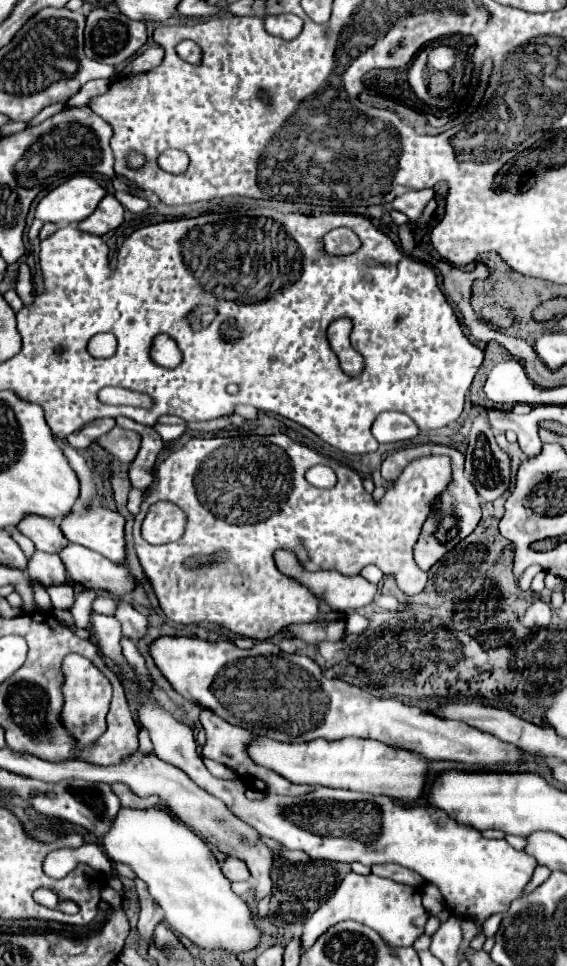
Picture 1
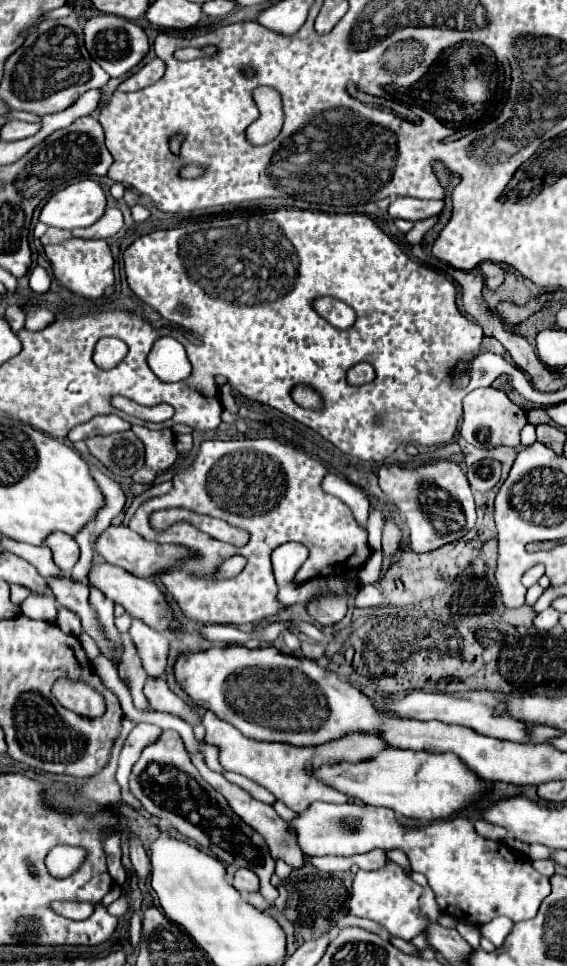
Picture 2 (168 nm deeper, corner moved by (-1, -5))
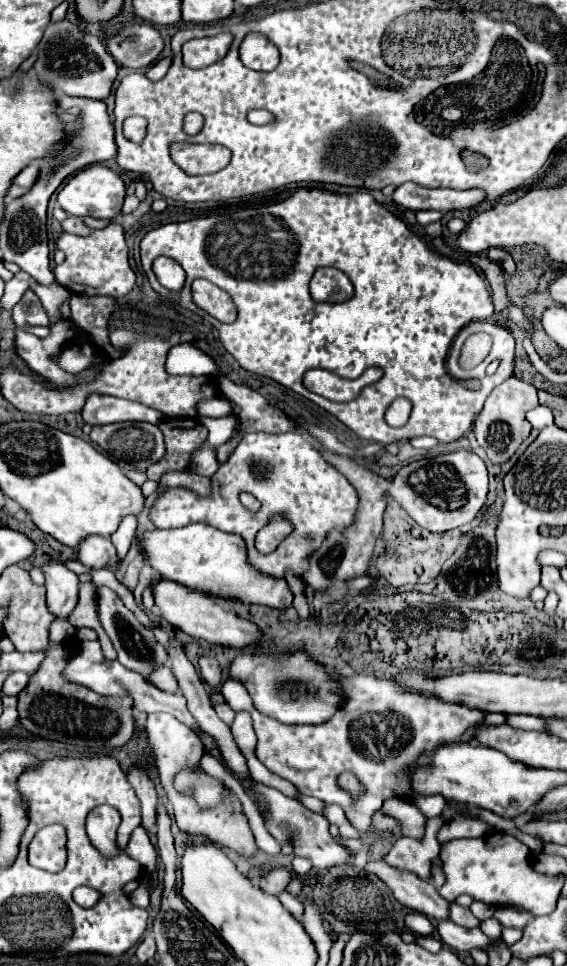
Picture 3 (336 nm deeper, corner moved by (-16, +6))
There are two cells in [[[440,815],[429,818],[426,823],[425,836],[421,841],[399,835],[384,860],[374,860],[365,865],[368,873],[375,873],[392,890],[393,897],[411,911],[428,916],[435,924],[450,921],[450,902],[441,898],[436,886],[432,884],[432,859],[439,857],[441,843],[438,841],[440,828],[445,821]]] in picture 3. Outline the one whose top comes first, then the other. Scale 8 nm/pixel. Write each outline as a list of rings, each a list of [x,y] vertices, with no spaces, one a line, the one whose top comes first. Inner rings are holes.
[[[440,815],[429,818],[425,836],[421,841],[399,835],[391,850],[384,858],[385,865],[401,873],[416,874],[417,878],[432,880],[432,859],[439,857],[441,843],[438,841],[440,828],[445,821]]]
[[[374,860],[365,865],[368,873],[375,873],[392,890],[393,897],[411,911],[428,916],[435,924],[450,921],[450,902],[441,898],[436,886],[417,878],[416,874],[401,873],[385,865],[384,860]]]

